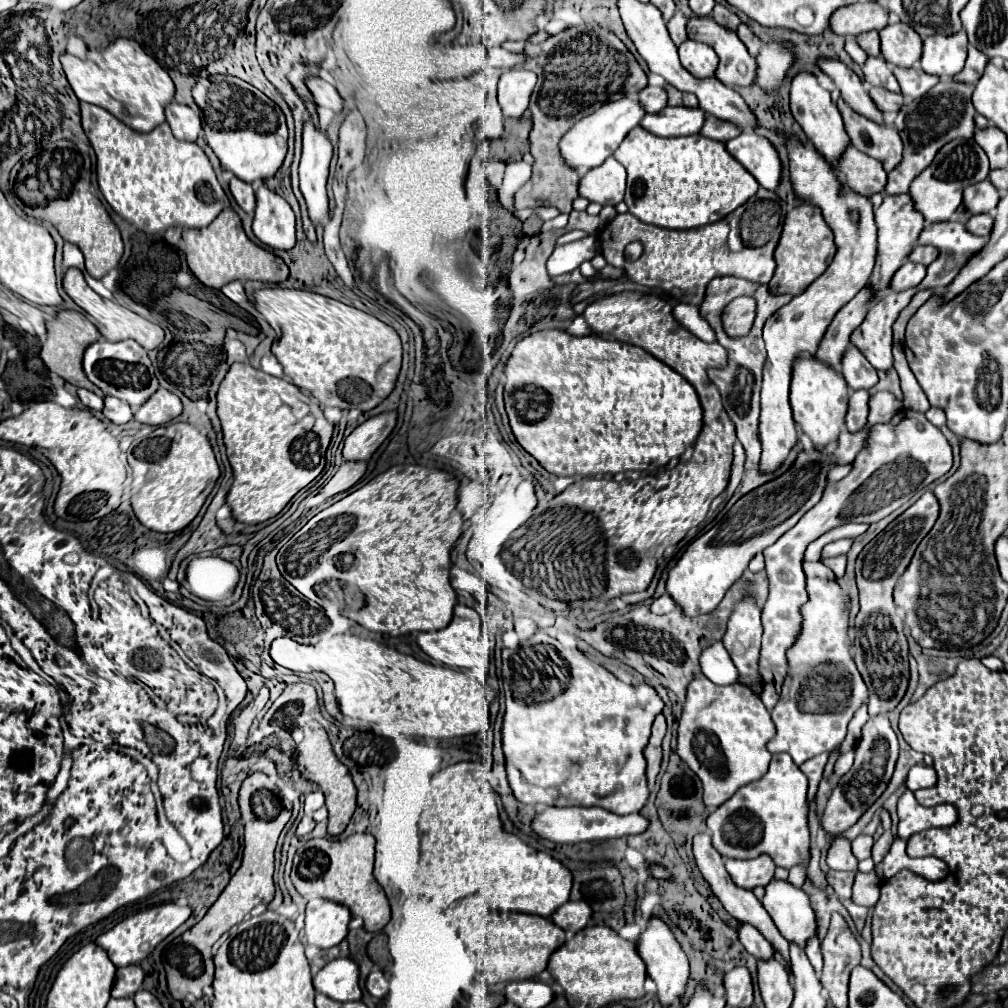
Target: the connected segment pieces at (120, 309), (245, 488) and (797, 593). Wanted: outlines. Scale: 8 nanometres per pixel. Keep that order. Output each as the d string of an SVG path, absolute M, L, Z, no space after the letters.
M68 268L68 270L66 270L66 274L64 274L64 278L62 278L62 286L64 286L66 294L68 294L90 318L94 318L96 328L98 328L98 332L102 334L102 338L112 340L112 342L118 342L118 340L124 340L124 338L132 338L132 340L136 340L140 346L144 346L146 350L156 348L156 346L164 340L164 330L162 330L158 324L154 324L154 322L150 322L150 320L146 320L146 318L134 314L132 310L128 310L128 308L124 308L124 306L120 306L120 304L116 304L116 302L112 302L112 300L104 300L104 298L100 298L94 290L90 290L90 286L86 284L86 280L84 280L84 276L82 276L82 272L80 272L78 268Z
M236 362L226 372L218 392L218 418L222 422L222 434L226 444L226 454L234 470L234 484L226 496L226 504L232 508L232 516L244 524L260 524L274 518L292 496L308 486L326 464L326 448L332 438L334 426L324 418L322 408L312 396L302 394L294 384L264 374L250 364Z
M902 408L890 422L876 424L868 430L864 448L854 458L850 474L836 484L828 484L820 502L812 510L808 510L794 528L790 528L784 536L780 536L780 540L776 540L762 552L770 578L770 596L762 612L764 636L760 652L760 674L764 678L764 690L760 698L768 710L772 710L780 700L780 688L788 672L786 652L800 634L800 608L804 606L804 602L808 602L806 580L802 572L806 546L834 526L848 522L872 524L886 518L926 486L930 486L934 480L942 478L950 468L952 448L946 436L936 426L932 426L922 412Z

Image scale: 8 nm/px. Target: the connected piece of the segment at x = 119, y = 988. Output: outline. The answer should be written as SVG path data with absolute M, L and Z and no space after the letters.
M138 964L118 968L116 970L116 982L112 986L112 998L126 998L132 996L136 990L140 990L144 980L144 972Z

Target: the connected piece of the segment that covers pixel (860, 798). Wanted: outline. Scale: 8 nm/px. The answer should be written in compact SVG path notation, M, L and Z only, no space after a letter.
M866 722L862 726L862 738L856 746L856 760L854 766L840 778L838 786L832 790L832 796L826 802L820 826L822 830L832 836L830 848L828 848L828 866L830 870L856 870L858 860L852 856L850 850L850 840L842 836L842 832L846 832L850 826L854 826L858 822L858 818L882 796L882 792L886 790L892 772L894 772L894 764L898 760L898 738L894 734L894 730L890 730L890 726L886 724L886 732L884 726L880 722Z

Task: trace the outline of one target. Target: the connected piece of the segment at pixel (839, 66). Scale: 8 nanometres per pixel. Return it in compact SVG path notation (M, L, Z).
M820 60L820 70L826 72L836 86L842 92L842 98L862 116L866 116L868 120L876 122L876 124L886 124L882 112L878 110L878 106L872 102L868 90L862 86L862 80L848 68L844 66L840 60Z

